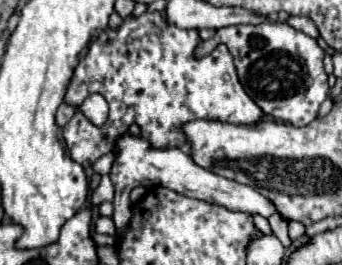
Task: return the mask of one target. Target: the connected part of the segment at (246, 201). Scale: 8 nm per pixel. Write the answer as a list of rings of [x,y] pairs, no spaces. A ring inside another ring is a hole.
[[[124,134],[116,142],[116,160],[110,170],[112,184],[116,188],[114,194],[114,224],[116,224],[116,234],[122,234],[130,222],[132,216],[132,202],[130,201],[130,192],[136,186],[166,186],[178,194],[184,194],[188,198],[196,198],[208,204],[218,204],[224,206],[226,210],[234,212],[246,212],[246,214],[260,214],[264,218],[270,218],[276,214],[276,206],[262,194],[258,194],[254,188],[230,182],[228,178],[222,178],[210,170],[202,170],[202,166],[194,166],[194,160],[184,154],[180,148],[166,148],[166,150],[154,150],[150,148],[150,142],[144,138],[132,138],[130,134]]]

